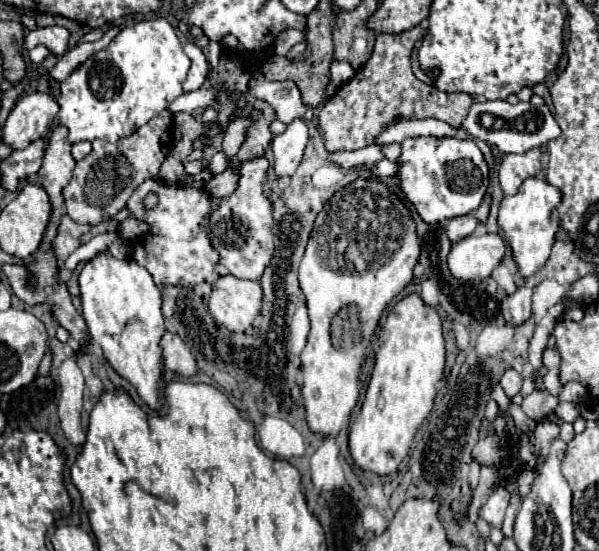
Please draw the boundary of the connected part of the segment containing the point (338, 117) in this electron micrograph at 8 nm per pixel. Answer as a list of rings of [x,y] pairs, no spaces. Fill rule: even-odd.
[[[414,27],[396,35],[378,35],[376,47],[368,63],[356,71],[356,75],[338,87],[334,97],[320,109],[318,123],[324,133],[324,143],[330,153],[356,151],[372,145],[374,139],[394,125],[396,117],[402,119],[438,119],[454,129],[460,129],[474,97],[468,93],[442,93],[434,85],[422,83],[410,69],[410,53],[414,43],[424,35],[420,27]]]

